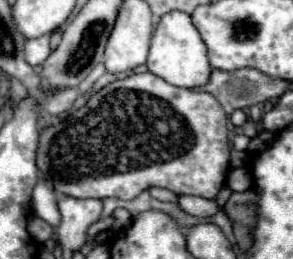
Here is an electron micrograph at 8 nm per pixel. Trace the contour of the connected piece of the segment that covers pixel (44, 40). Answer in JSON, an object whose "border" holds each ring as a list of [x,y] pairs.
{"border":[[[43,35],[39,39],[29,39],[25,43],[25,59],[29,65],[41,65],[43,59],[51,53],[51,35]]]}

